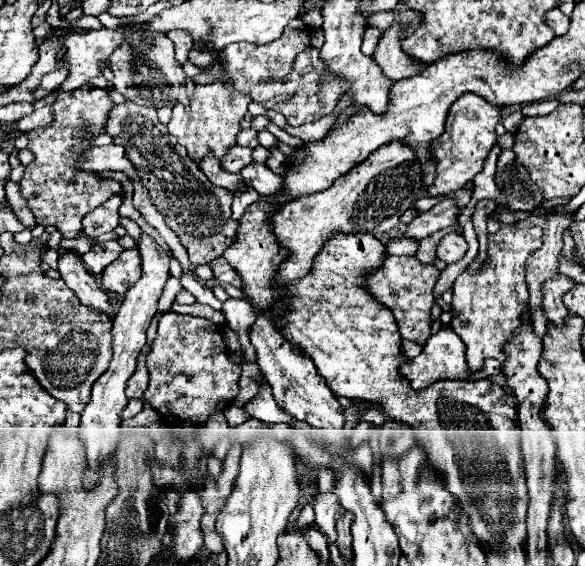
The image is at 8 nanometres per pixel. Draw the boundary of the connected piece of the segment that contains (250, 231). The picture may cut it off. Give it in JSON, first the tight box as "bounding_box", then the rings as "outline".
{"bounding_box":[223,199,285,307],"outline":[[[261,199],[253,205],[249,205],[247,213],[239,219],[239,229],[237,229],[237,241],[223,253],[223,257],[231,263],[231,267],[237,269],[245,283],[245,297],[255,305],[255,307],[271,307],[273,305],[273,287],[275,285],[275,273],[279,267],[279,261],[285,259],[285,249],[275,245],[275,237],[271,231],[271,225],[267,223],[269,215],[273,213],[277,201],[267,201]]]}

